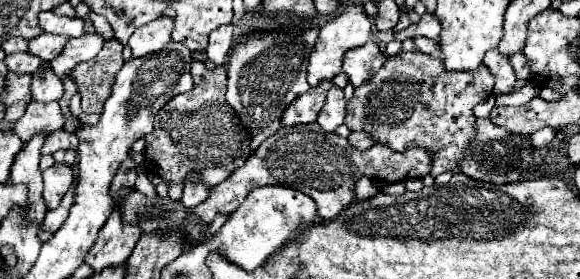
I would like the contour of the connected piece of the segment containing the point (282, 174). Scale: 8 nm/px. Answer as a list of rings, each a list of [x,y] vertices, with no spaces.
[[[318,123],[282,127],[280,133],[268,137],[254,155],[236,169],[226,181],[210,189],[206,201],[188,209],[188,217],[198,219],[198,225],[208,225],[216,215],[230,215],[246,199],[248,191],[264,185],[282,185],[298,189],[310,195],[318,205],[322,221],[332,221],[352,201],[352,189],[358,177],[376,177],[378,181],[406,181],[412,177],[424,177],[430,171],[430,153],[426,149],[410,147],[404,153],[394,153],[384,145],[374,145],[368,151],[356,151],[346,139],[336,133],[324,131]]]

